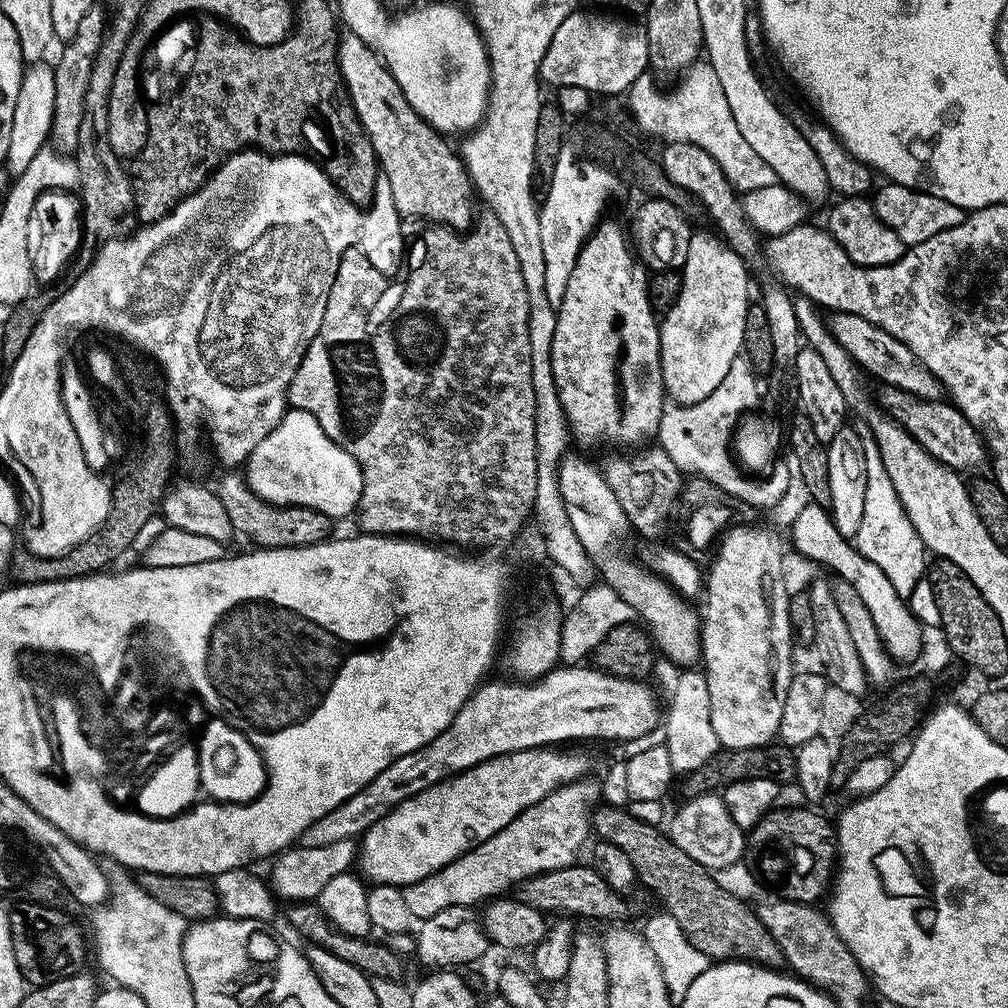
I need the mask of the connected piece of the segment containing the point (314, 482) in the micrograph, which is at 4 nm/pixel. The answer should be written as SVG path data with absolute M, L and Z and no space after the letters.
M295 410L285 412L282 423L254 450L246 465L246 479L255 496L268 504L277 508L309 508L334 522L359 509L364 489L358 462L329 438L314 414Z

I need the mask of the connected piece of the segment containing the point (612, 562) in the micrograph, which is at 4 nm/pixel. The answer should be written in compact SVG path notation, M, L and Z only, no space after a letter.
M568 454L560 466L560 480L562 498L570 523L578 534L578 539L586 552L596 564L597 573L602 577L603 583L620 593L620 598L637 613L640 612L648 619L652 627L651 635L656 635L655 643L676 664L680 666L696 666L702 660L702 616L699 611L691 608L691 603L685 602L674 591L671 584L657 576L647 567L642 568L624 556L612 556L616 546L630 535L630 527L622 505L610 490L603 471L594 468L588 461L580 456Z

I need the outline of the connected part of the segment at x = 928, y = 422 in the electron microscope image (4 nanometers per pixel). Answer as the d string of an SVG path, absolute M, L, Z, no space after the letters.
M885 387L882 404L905 430L921 444L938 462L958 473L979 473L979 468L989 467L990 453L984 443L984 437L974 425L960 413L959 408L951 402L928 401L906 390Z

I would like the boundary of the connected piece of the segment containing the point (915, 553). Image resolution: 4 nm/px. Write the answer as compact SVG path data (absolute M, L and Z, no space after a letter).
M864 440L864 453L868 467L866 510L862 514L862 526L858 526L854 547L870 562L874 562L874 566L878 566L882 574L886 574L890 586L894 586L899 596L912 598L920 580L925 579L929 571L930 556L924 543L918 538L918 532L914 530L914 522L910 522L898 498L898 490L894 490L894 482L890 482L890 474L886 472L886 466L880 457L880 448L875 440Z

